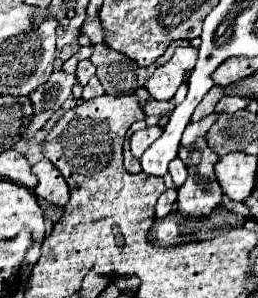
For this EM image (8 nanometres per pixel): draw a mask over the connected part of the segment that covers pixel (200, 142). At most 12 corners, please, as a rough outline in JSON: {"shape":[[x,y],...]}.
{"shape":[[198,138],[180,148],[188,178],[178,188],[182,216],[206,216],[222,204],[218,156]]}

